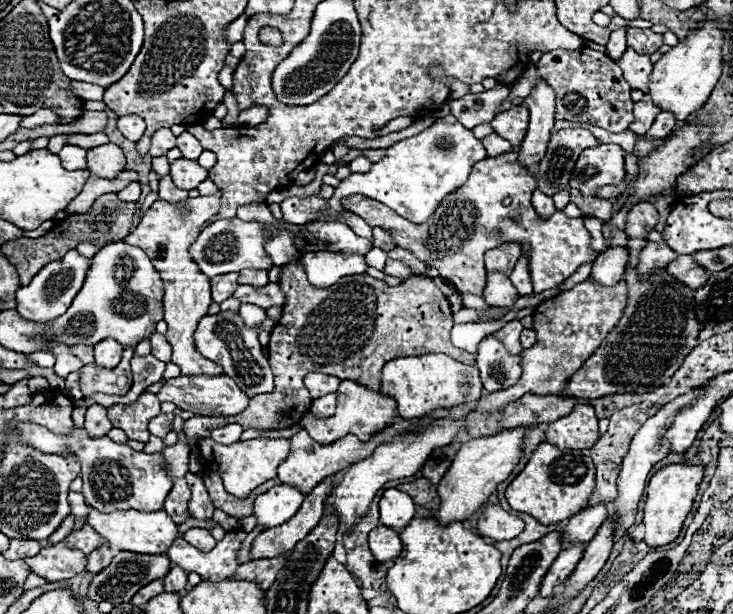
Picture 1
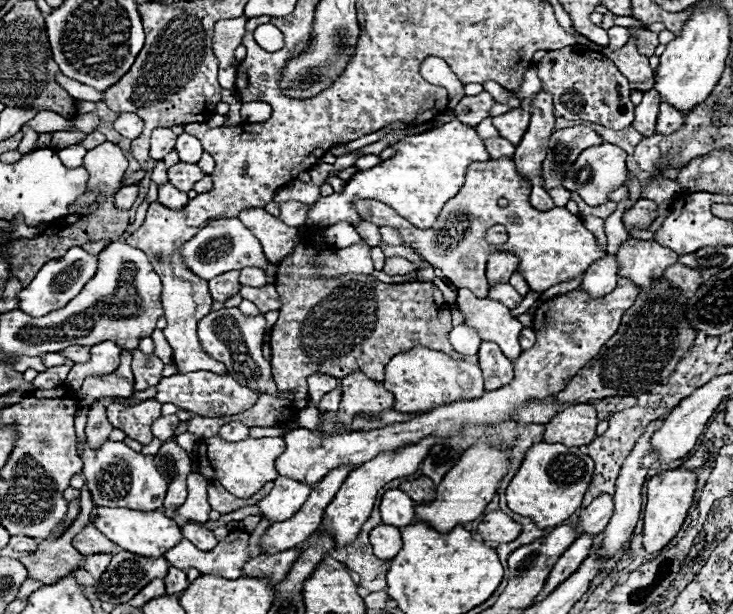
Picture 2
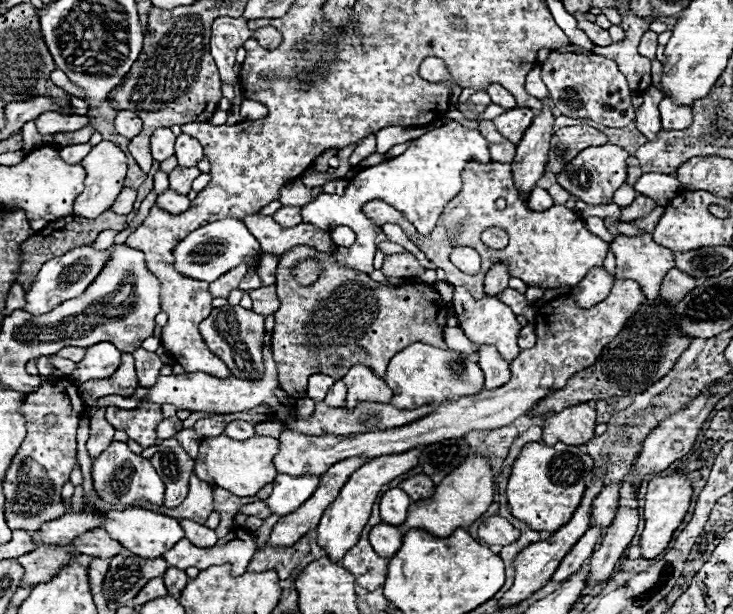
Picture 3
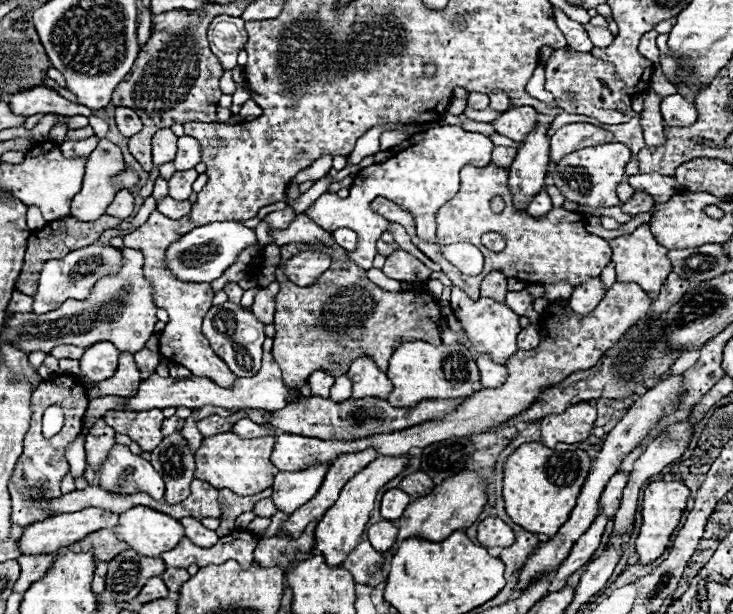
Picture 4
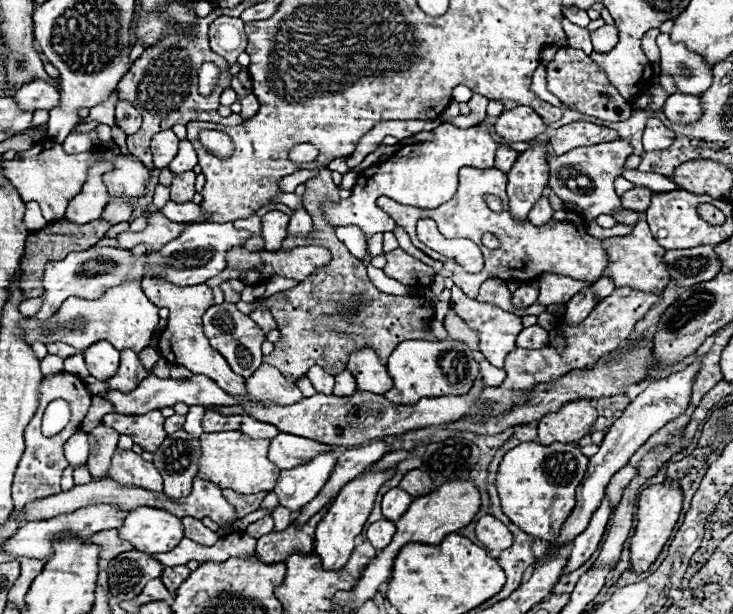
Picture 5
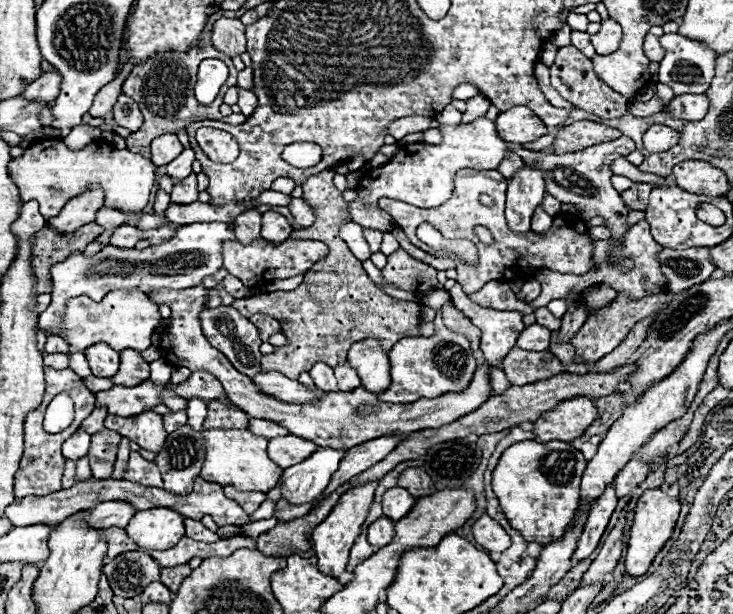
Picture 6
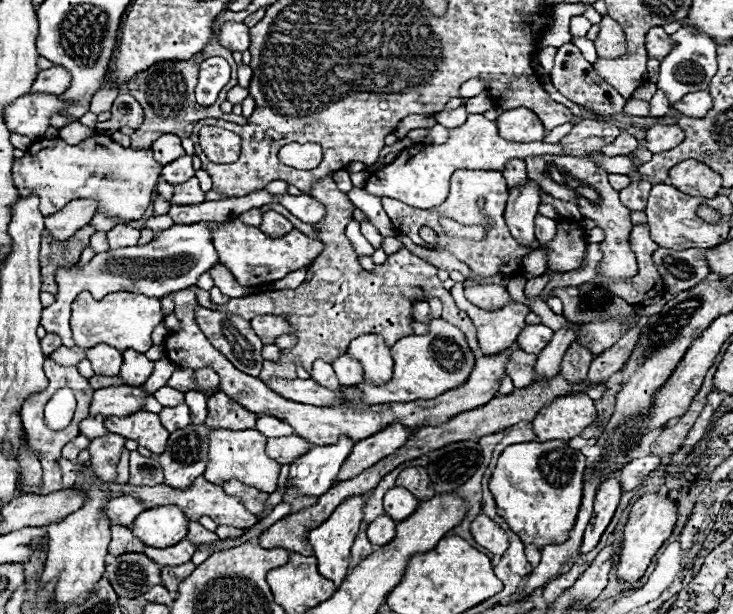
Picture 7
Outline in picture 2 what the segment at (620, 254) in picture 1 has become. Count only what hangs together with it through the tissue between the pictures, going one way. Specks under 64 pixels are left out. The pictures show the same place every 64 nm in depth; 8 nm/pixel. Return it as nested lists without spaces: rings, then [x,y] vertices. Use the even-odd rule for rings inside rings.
[[[606,254],[586,270],[582,288],[586,288],[590,296],[600,298],[602,294],[608,294],[610,290],[614,290],[614,286],[618,284],[618,278],[620,278],[618,270],[620,270],[620,264],[616,256]]]

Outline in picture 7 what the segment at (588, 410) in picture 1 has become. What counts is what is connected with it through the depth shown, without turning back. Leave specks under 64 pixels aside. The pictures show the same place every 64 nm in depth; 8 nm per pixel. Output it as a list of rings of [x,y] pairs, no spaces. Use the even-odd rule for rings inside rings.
[[[568,394],[542,408],[532,422],[532,430],[538,440],[570,440],[594,420],[594,400],[586,394]]]

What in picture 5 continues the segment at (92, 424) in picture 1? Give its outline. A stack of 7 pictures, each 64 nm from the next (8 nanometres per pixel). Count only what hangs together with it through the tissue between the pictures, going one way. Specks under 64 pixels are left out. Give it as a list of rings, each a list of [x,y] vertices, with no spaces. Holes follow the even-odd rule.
[[[104,424],[96,426],[90,434],[88,434],[88,442],[90,442],[90,456],[88,456],[88,470],[94,478],[100,478],[106,474],[108,466],[110,466],[110,458],[116,450],[118,444],[118,432],[114,428],[108,428]]]

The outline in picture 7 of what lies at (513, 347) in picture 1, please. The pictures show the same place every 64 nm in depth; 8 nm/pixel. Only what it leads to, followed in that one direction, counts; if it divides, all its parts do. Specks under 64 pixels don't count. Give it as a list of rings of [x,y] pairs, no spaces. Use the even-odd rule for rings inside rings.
[[[460,282],[454,284],[450,294],[456,300],[456,306],[464,310],[470,316],[472,324],[476,326],[480,350],[486,356],[508,350],[516,342],[518,334],[522,332],[522,326],[526,326],[524,316],[530,312],[530,308],[520,302],[508,304],[496,312],[488,312],[488,310],[476,308],[472,302],[464,298],[464,288]]]

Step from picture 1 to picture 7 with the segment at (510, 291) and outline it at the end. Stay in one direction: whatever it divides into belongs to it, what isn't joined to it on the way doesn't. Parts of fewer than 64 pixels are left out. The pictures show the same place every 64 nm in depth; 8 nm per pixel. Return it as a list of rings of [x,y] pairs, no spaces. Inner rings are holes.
[[[538,276],[538,278],[528,280],[528,282],[526,282],[526,288],[524,288],[524,294],[526,294],[528,298],[538,296],[538,294],[542,292],[542,288],[546,286],[546,282],[548,282],[548,276]]]

